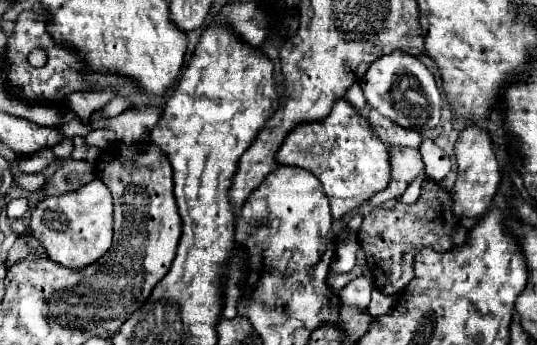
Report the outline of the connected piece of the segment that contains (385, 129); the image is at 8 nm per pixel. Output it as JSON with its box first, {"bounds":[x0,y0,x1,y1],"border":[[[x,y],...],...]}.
{"bounds":[369,110,421,148],"border":[[[375,110],[369,112],[369,124],[375,130],[375,134],[387,146],[409,146],[409,148],[421,146],[421,134],[419,132],[395,126],[395,122],[391,122],[389,118],[383,118],[381,114],[375,114]]]}

